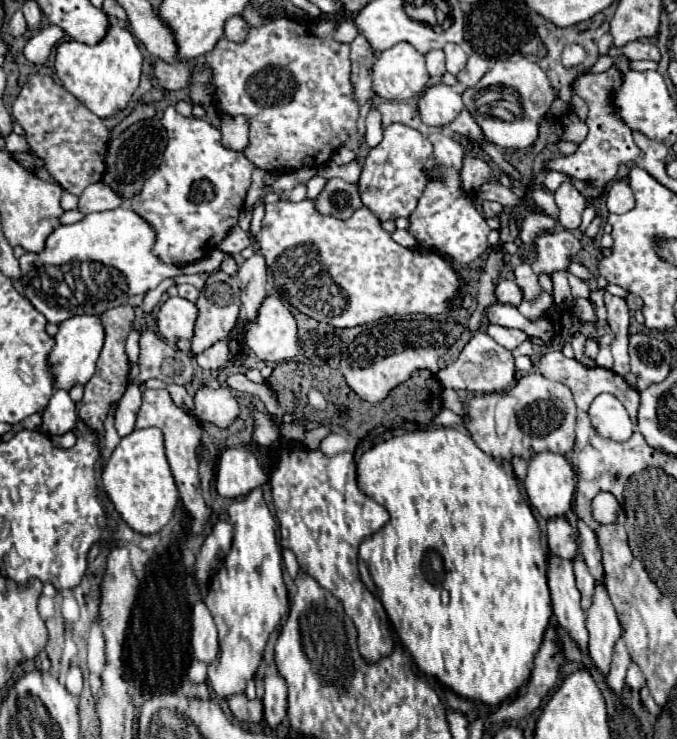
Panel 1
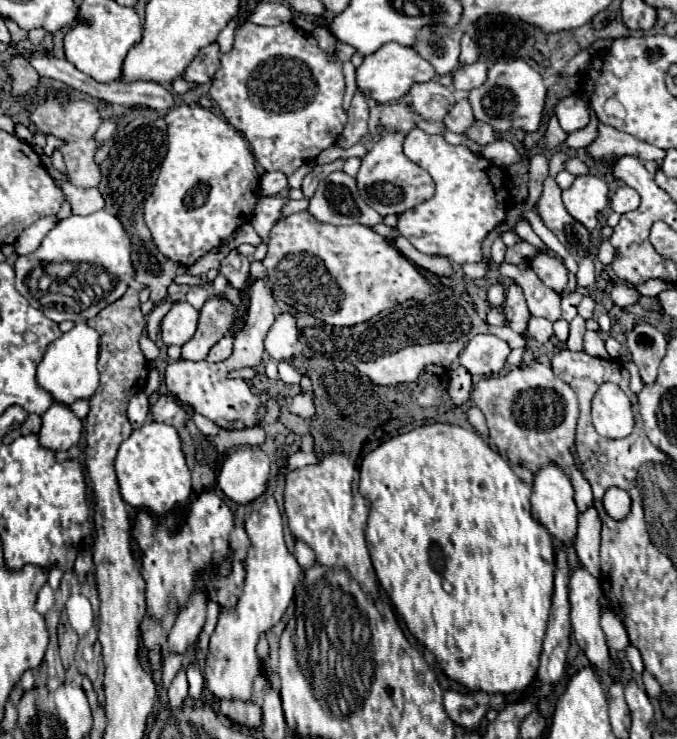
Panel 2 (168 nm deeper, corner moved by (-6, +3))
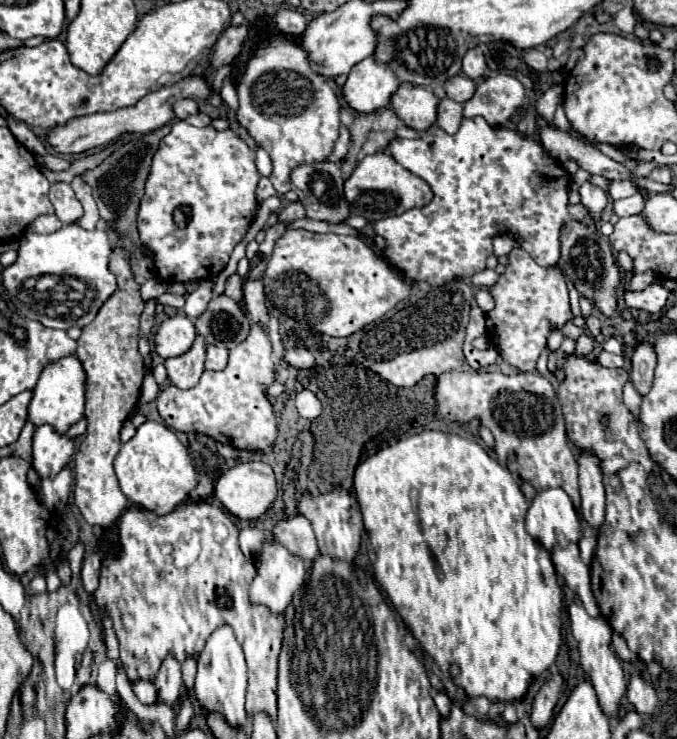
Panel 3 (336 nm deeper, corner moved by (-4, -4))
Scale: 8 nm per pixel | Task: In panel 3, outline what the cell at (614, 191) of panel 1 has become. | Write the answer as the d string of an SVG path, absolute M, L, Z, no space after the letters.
M640 194L622 198L614 202L614 212L622 218L622 216L632 216L632 214L640 214L644 210L644 200Z

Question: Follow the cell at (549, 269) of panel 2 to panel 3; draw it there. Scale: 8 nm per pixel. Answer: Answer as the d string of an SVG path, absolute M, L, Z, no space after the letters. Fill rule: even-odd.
M514 246L508 254L506 272L492 286L492 296L496 306L486 314L486 334L494 348L500 352L502 360L516 366L522 372L534 370L542 348L546 346L546 338L554 326L562 326L572 318L568 290L562 272L556 268L542 268L530 258L522 246ZM490 320L490 326L488 326Z

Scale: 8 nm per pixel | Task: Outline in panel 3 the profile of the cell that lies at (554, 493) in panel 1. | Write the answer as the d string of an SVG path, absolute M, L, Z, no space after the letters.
M546 488L534 496L534 500L530 502L528 514L526 514L526 532L532 538L536 538L550 552L552 562L556 566L556 572L564 578L568 588L580 596L588 614L592 618L598 618L600 610L598 610L598 604L596 604L592 590L590 590L590 568L582 562L580 550L578 550L578 540L582 538L580 518L576 514L576 508L572 506L570 496L562 488Z

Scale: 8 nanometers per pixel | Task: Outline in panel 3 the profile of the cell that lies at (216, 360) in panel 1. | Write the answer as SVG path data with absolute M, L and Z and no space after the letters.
M208 346L206 350L206 370L224 370L228 364L228 348Z

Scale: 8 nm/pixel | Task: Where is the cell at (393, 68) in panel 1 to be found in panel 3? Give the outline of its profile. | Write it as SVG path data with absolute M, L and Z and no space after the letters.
M370 56L350 70L342 94L352 110L366 114L390 106L390 98L400 86L398 74Z

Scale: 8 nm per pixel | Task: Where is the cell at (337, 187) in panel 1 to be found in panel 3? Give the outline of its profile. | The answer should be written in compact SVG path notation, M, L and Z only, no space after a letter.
M314 162L314 164L300 164L292 172L292 190L298 194L298 200L306 208L306 216L312 220L322 220L330 224L342 224L346 218L352 216L350 206L344 198L344 178L338 164L332 162Z

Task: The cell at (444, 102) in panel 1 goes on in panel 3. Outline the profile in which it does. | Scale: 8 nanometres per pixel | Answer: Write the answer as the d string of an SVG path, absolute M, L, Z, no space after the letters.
M404 84L392 96L392 110L406 126L424 132L432 124L436 124L438 102L440 100L428 88Z

